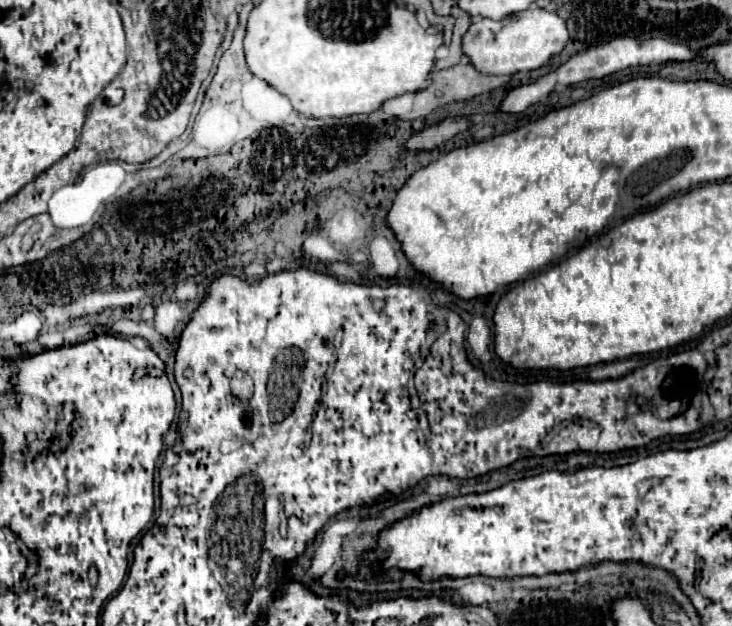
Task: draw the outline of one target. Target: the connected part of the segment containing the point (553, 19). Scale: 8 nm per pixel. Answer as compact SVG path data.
M530 7L500 21L480 19L472 23L462 39L462 49L470 63L486 75L512 75L518 71L532 71L558 55L568 43L568 29L564 19L548 9Z

